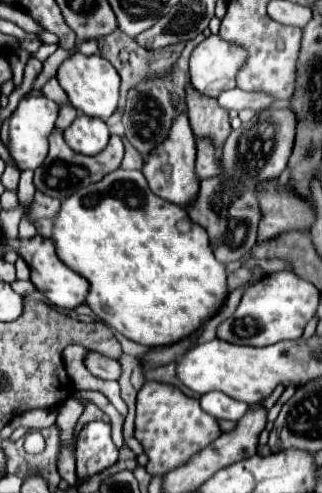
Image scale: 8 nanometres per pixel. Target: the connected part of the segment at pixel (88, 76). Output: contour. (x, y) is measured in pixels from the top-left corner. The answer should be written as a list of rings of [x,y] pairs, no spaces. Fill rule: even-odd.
[[[73,53],[69,59],[65,59],[57,71],[57,79],[59,85],[65,89],[71,105],[81,111],[83,115],[89,117],[99,117],[99,119],[109,119],[119,103],[119,73],[115,71],[115,67],[103,59],[101,55],[81,55],[81,53]]]

